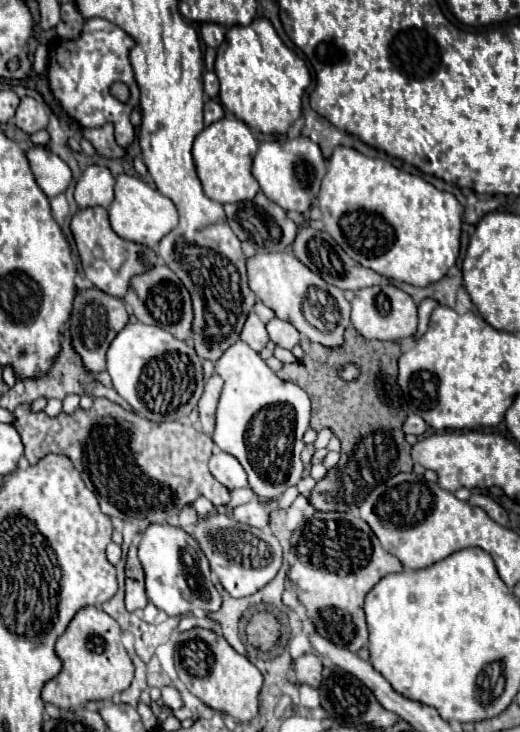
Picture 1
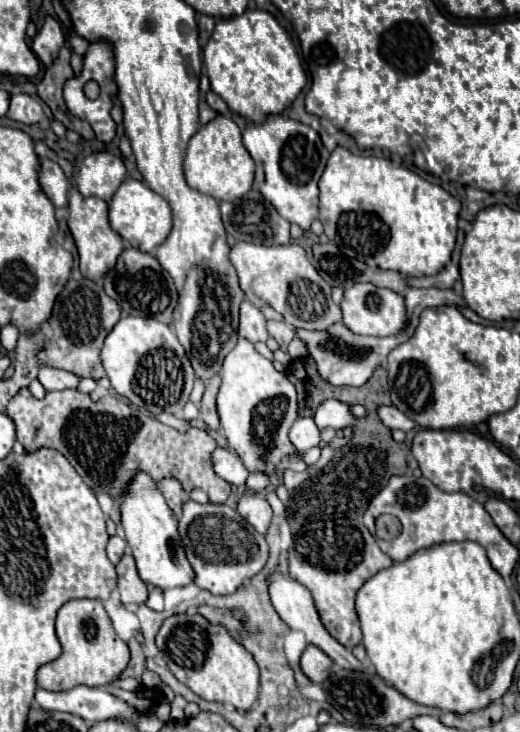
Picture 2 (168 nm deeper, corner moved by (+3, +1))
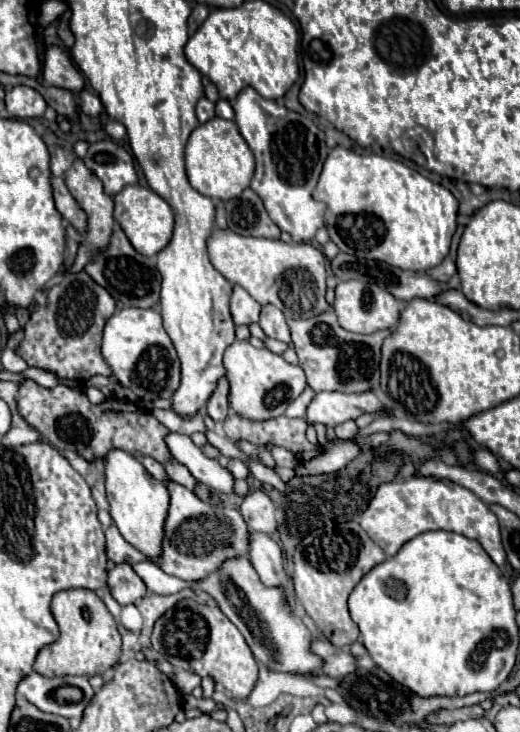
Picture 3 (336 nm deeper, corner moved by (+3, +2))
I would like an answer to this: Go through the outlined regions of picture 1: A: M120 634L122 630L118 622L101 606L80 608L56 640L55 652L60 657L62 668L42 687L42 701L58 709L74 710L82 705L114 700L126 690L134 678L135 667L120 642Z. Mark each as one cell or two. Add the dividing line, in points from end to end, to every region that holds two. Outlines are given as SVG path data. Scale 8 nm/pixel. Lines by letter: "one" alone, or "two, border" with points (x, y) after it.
A: one

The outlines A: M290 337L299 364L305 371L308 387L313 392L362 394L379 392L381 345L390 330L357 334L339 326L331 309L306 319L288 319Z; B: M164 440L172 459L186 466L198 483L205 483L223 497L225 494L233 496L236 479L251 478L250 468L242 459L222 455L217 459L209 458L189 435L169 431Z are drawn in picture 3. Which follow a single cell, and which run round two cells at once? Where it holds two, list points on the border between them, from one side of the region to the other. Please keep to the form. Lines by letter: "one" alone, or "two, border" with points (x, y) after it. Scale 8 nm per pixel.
A: one
B: two, border (216, 461), (226, 469), (236, 478)

